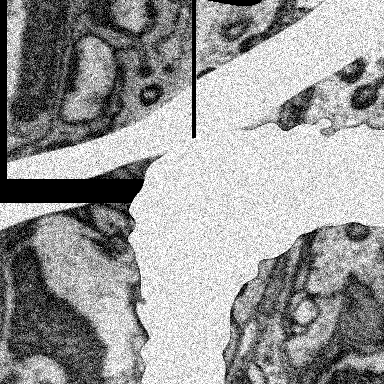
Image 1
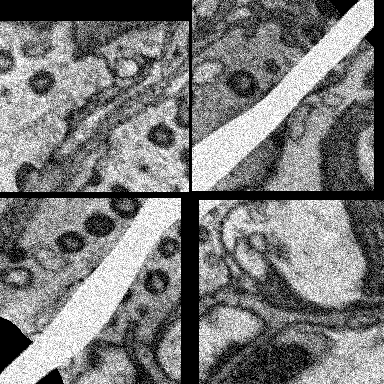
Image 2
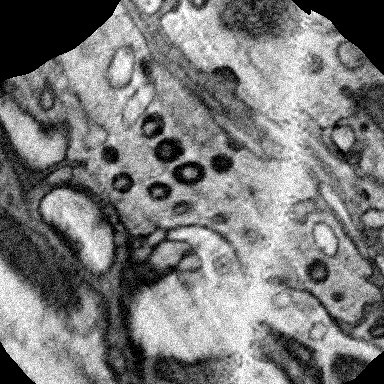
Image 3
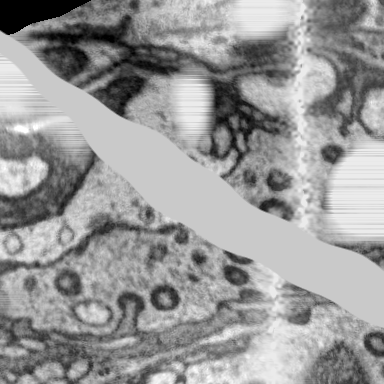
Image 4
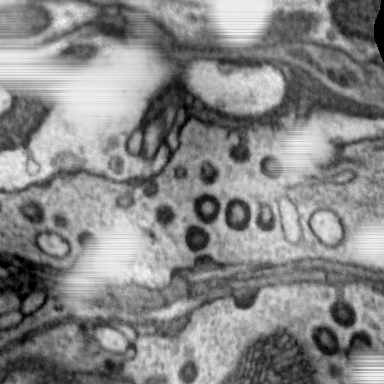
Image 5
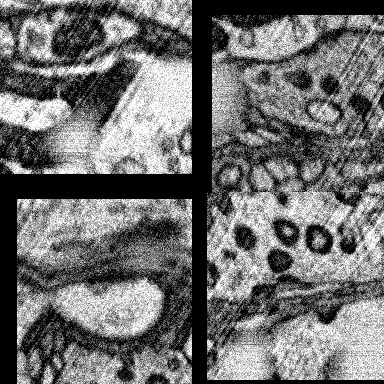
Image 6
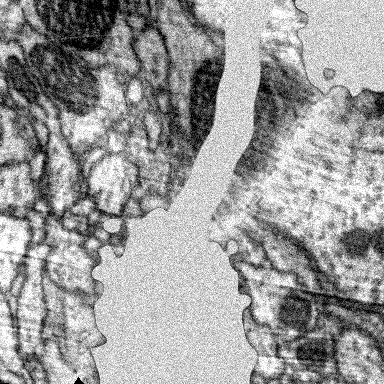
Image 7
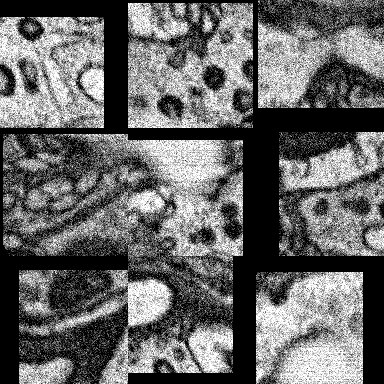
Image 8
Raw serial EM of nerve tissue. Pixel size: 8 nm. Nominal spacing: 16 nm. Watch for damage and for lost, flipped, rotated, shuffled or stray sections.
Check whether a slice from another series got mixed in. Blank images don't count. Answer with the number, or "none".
7

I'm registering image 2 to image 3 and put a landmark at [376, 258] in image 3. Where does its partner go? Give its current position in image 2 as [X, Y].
[227, 21]

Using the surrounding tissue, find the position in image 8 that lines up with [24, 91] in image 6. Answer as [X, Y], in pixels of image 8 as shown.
[23, 355]

